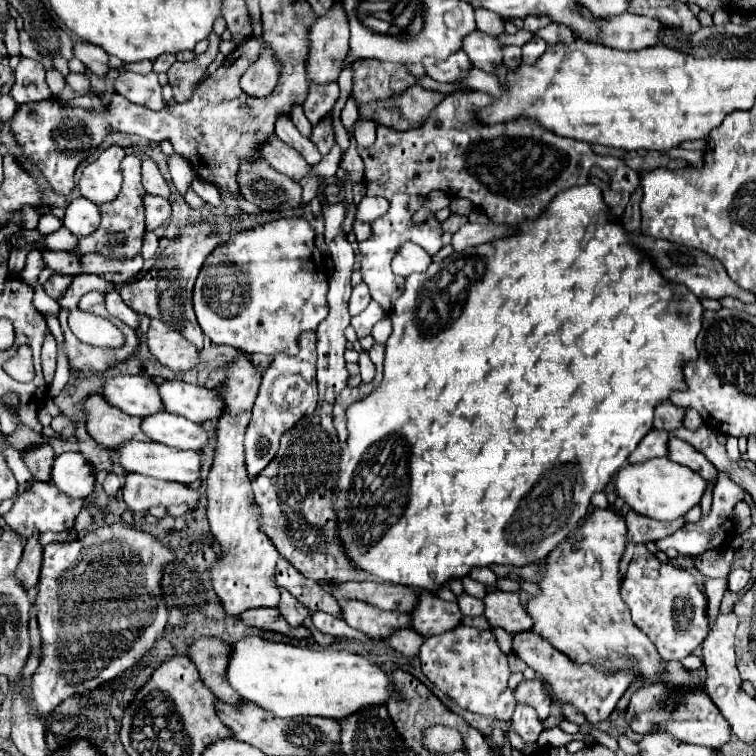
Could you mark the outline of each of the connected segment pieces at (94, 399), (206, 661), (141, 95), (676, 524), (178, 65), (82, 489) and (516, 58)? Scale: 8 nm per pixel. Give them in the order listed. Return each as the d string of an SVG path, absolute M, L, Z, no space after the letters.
M99 394L85 398L83 412L89 436L105 448L115 448L125 440L145 440L145 434L141 434L139 428L141 418L109 406Z
M199 636L189 646L189 660L197 666L201 682L223 702L239 702L241 698L225 682L225 658L229 656L229 644L219 638Z
M121 70L113 86L115 86L115 92L119 92L121 96L129 98L135 104L143 104L151 110L165 108L165 100L161 96L161 84L157 82L155 72L149 72L147 76L143 76L143 74Z
M629 512L625 516L625 520L627 520L629 538L635 544L647 544L647 542L655 542L657 538L665 538L680 529L685 522L683 516L673 521L657 521L647 516L641 516L637 512Z
M211 32L209 38L209 48L207 52L195 56L193 60L189 62L175 62L169 70L167 70L167 76L169 76L169 86L173 88L173 98L175 102L185 102L197 88L199 80L203 78L205 70L209 68L209 64L215 60L217 52L219 52L219 44L221 44L221 38Z
M63 452L53 460L51 482L69 498L87 498L93 492L95 472L81 452Z
M503 46L503 64L509 68L517 68L521 62L521 48L519 46Z

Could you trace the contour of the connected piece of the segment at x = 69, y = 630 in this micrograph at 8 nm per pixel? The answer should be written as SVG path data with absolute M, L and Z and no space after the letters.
M123 522L101 526L95 532L87 532L81 540L75 538L71 542L51 542L43 546L43 564L35 596L43 656L31 676L31 704L39 716L47 716L71 696L81 696L83 692L111 682L153 646L167 624L167 606L159 598L159 582L163 566L173 558L171 548L163 546L151 534L139 532Z

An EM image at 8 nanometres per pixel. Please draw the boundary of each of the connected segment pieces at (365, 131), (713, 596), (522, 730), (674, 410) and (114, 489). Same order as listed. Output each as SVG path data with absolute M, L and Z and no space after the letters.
M357 122L353 128L353 134L357 138L359 146L371 146L375 142L375 128L373 122Z
M707 578L703 588L705 588L707 600L709 600L709 614L715 614L715 612L719 612L719 602L721 602L721 598L723 598L723 592L725 592L725 588L727 588L725 580Z
M517 704L517 708L515 708L515 714L513 714L513 718L511 718L511 726L513 726L513 730L515 730L525 742L537 740L537 736L539 736L541 730L543 730L541 720L535 716L535 712L533 712L529 706L521 706L521 704Z
M663 402L655 408L655 428L671 434L683 426L683 416L685 416L683 408L673 406L673 402Z
M109 472L107 478L105 478L105 482L103 482L103 490L107 492L107 496L115 496L115 494L121 490L121 480L119 480L119 476L113 474L113 472Z

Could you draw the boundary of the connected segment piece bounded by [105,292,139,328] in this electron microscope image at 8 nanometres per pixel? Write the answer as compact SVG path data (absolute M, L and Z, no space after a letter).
M109 292L109 294L105 296L105 304L107 304L107 310L109 310L111 316L119 318L121 322L125 322L125 324L131 326L131 328L137 328L137 326L139 326L137 314L123 302L123 298L121 298L117 292Z

